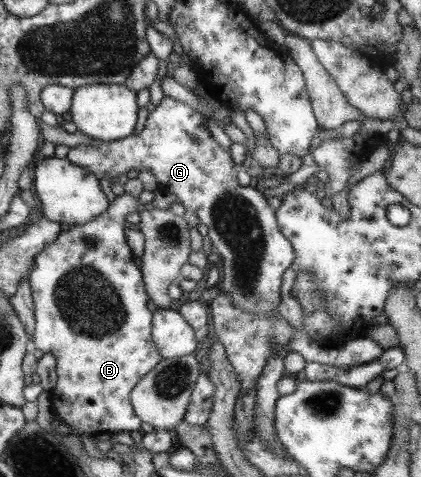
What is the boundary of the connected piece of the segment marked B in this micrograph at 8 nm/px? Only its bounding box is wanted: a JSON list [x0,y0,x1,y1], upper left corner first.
[28,192,162,435]

